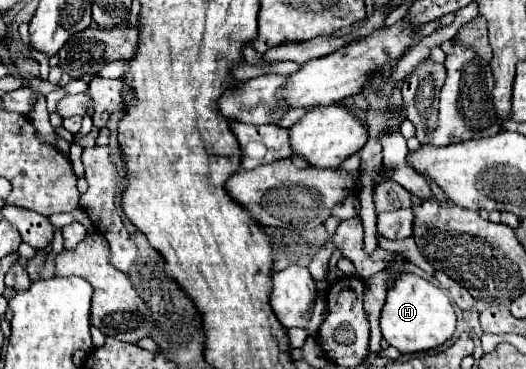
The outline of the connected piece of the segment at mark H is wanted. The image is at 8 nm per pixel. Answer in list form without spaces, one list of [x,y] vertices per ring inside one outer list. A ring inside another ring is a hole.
[[[401,273],[401,277],[393,281],[393,289],[387,289],[387,299],[381,309],[381,333],[383,339],[401,353],[417,353],[439,347],[455,333],[453,305],[447,293],[431,281],[413,273]]]

